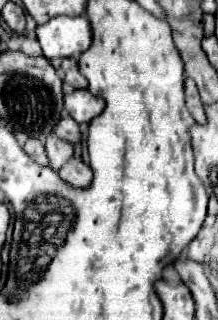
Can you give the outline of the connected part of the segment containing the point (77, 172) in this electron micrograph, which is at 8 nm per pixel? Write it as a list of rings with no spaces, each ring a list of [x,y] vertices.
[[[73,158],[69,160],[61,170],[59,170],[61,180],[65,180],[67,184],[75,186],[75,188],[89,188],[91,180],[93,180],[93,172],[87,164],[83,164],[81,158]]]

